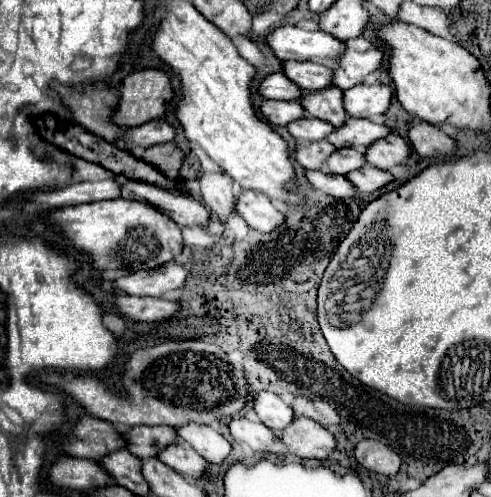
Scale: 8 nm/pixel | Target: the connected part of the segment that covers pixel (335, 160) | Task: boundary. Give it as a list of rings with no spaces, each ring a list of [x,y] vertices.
[[[342,148],[342,150],[336,150],[332,154],[332,160],[328,160],[328,168],[324,172],[330,172],[330,174],[350,174],[350,172],[362,168],[362,166],[366,166],[364,152],[352,150],[352,148]]]

